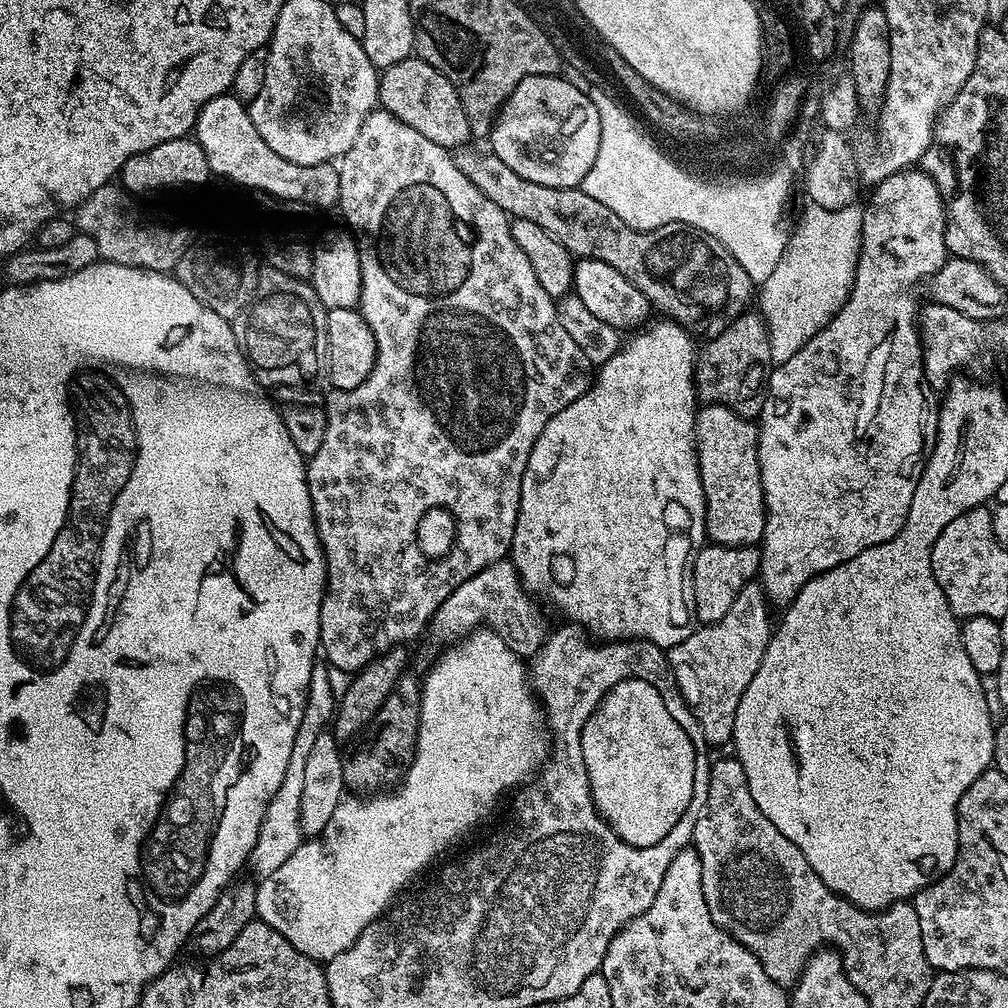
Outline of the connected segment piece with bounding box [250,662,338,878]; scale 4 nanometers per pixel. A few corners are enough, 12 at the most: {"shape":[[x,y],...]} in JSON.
{"shape":[[327,663],[312,665],[282,786],[270,798],[250,868],[274,874],[302,842],[306,757],[338,703]]}

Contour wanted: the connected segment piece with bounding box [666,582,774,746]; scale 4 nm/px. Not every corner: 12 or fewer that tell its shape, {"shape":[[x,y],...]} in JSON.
{"shape":[[749,582],[718,622],[667,649],[708,746],[734,714],[774,631]]}

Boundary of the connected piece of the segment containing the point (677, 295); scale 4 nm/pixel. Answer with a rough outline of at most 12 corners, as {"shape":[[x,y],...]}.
{"shape":[[491,151],[458,170],[509,218],[606,262],[661,317],[716,337],[753,303],[718,240],[631,229],[580,186]]}

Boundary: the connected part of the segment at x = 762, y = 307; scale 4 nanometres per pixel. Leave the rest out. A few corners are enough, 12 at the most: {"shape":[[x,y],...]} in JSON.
{"shape":[[807,203],[758,294],[773,365],[848,300],[863,209]]}

